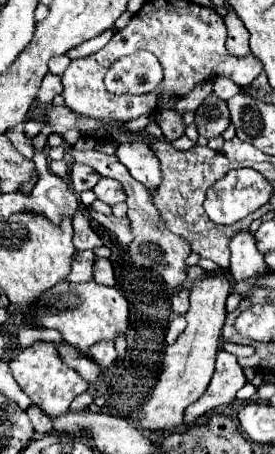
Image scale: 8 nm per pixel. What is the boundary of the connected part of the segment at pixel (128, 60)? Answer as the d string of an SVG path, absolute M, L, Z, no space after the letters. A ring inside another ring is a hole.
M137 51L117 59L107 77L105 87L111 93L149 93L163 79L163 67L151 51ZM139 67L147 67L147 77L139 77ZM137 87L137 89L133 89Z

